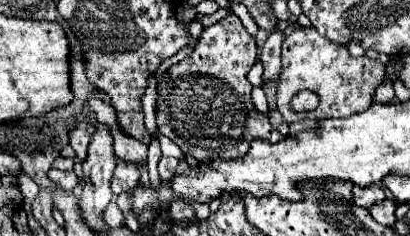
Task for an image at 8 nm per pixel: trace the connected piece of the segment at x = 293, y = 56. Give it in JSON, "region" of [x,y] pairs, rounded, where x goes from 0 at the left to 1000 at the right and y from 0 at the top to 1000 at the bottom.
{"region":[[[756,123],[712,131],[688,182],[688,301],[673,360],[673,445],[693,479],[702,521],[732,513],[737,479],[722,479],[707,453],[707,419],[737,386],[766,386],[780,411],[771,462],[746,470],[746,504],[805,504],[805,496],[854,496],[859,479],[898,462],[912,428],[912,386],[932,352],[932,258],[898,242],[859,242],[839,191],[820,191]]]}

